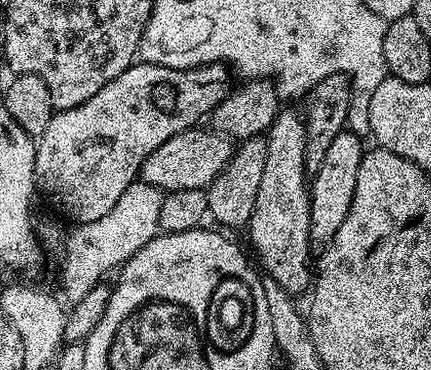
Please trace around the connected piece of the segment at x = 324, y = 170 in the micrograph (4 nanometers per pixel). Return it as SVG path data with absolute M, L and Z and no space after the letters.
M345 130L334 138L333 144L326 150L326 158L322 158L322 166L310 180L310 241L320 246L330 242L334 234L338 234L338 226L350 214L350 202L354 202L354 185L358 183L358 166L366 151L361 137L351 130Z

